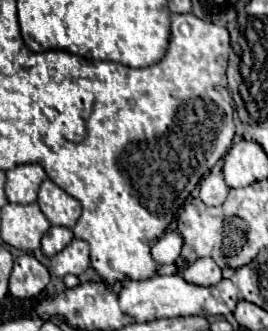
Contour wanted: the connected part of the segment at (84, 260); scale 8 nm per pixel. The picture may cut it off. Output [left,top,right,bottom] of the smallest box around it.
[50,240,90,278]

